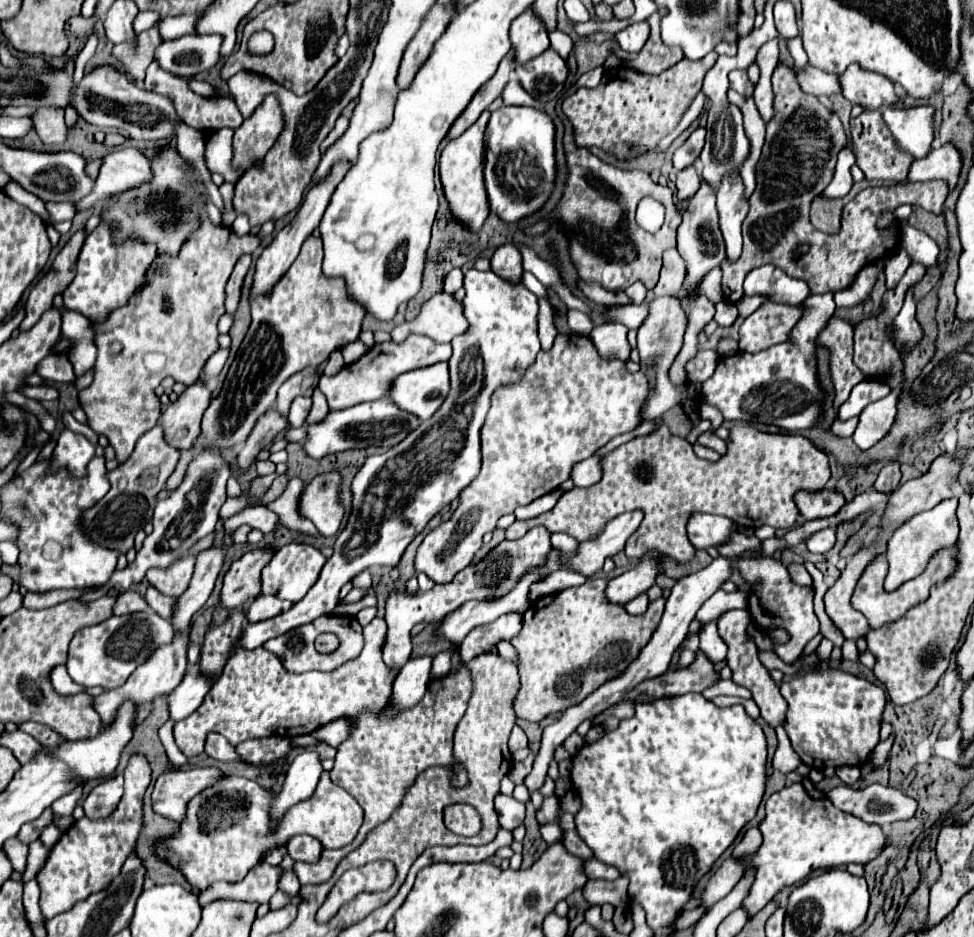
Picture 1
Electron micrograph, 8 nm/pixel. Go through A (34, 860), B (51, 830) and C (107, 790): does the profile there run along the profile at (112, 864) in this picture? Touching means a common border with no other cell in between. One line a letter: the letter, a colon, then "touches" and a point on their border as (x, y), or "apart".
A: touches (43, 865)
B: touches (57, 841)
C: touches (115, 807)

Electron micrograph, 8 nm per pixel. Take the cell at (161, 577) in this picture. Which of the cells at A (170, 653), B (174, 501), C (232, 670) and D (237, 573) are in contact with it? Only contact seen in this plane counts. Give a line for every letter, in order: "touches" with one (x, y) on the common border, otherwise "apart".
A: apart
B: touches (165, 567)
C: apart
D: apart

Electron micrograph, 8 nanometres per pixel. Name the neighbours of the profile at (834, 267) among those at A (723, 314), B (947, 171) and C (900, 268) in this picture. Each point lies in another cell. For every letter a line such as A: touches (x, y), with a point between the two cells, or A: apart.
A: touches (729, 302)
B: touches (938, 179)
C: touches (892, 254)

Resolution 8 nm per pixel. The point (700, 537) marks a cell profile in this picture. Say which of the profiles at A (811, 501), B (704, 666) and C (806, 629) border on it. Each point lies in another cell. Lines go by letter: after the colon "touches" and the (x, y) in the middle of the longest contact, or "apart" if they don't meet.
A: apart
B: apart
C: touches (728, 538)

